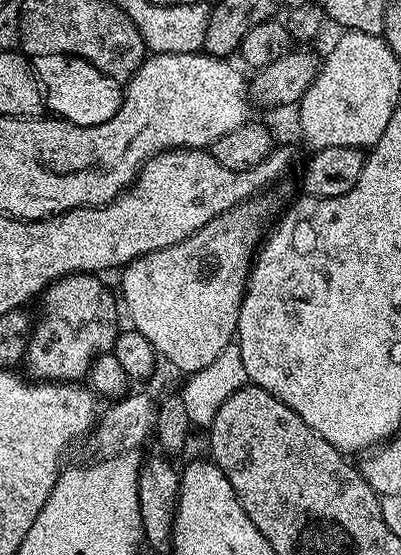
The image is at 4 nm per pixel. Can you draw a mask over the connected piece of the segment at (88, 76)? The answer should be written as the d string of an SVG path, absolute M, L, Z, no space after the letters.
M38 55L31 57L33 72L40 81L45 105L53 115L80 126L100 125L121 108L123 85L113 76L102 74L92 63L80 57Z

